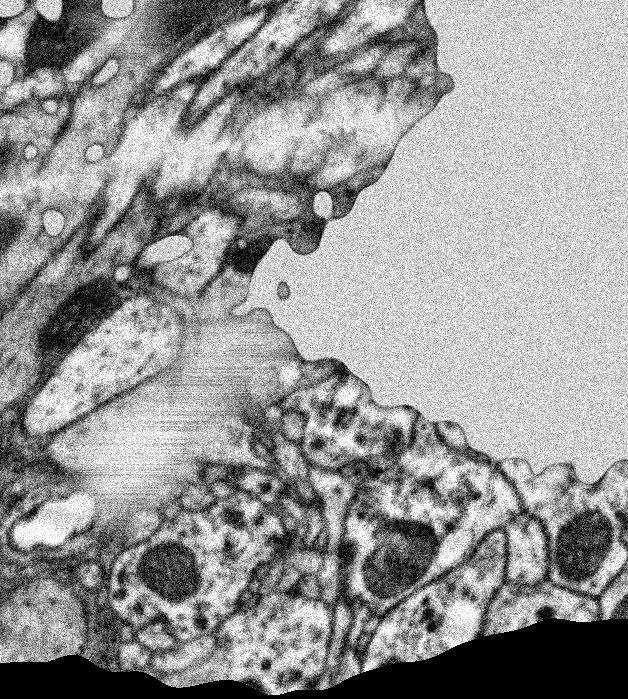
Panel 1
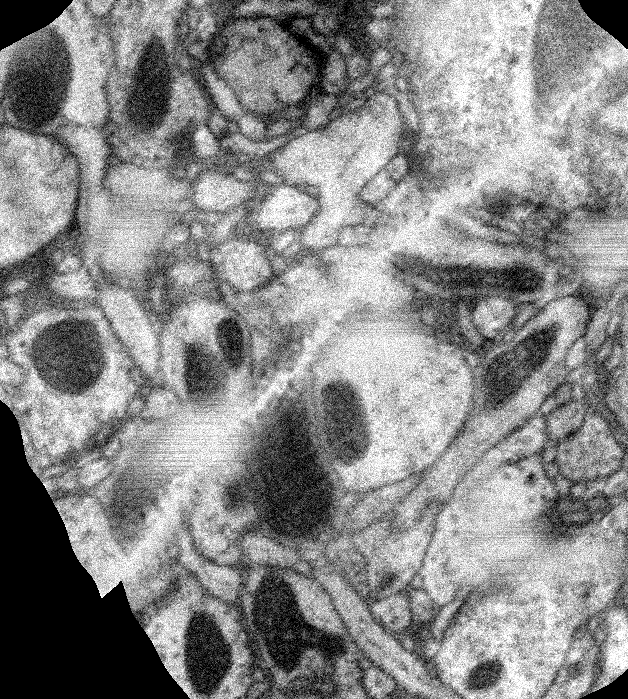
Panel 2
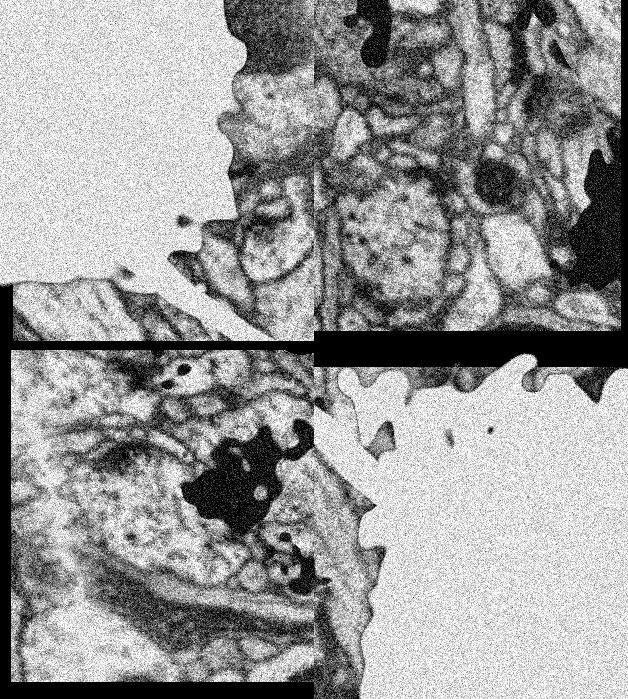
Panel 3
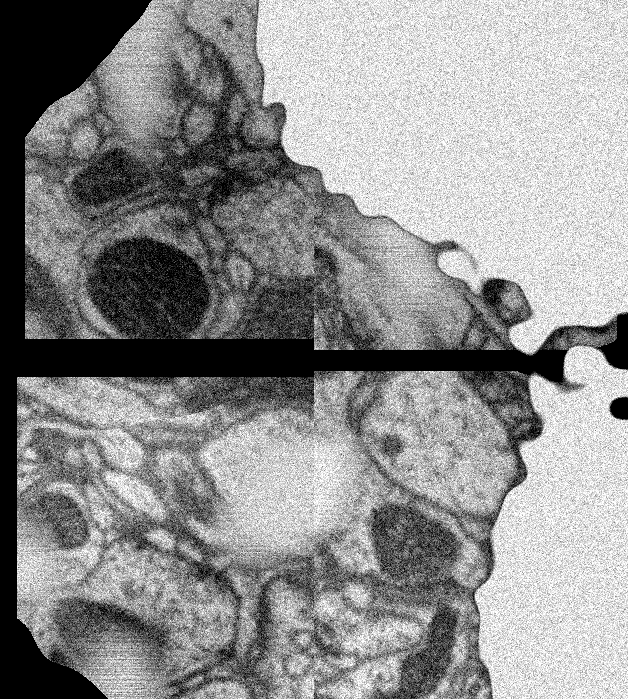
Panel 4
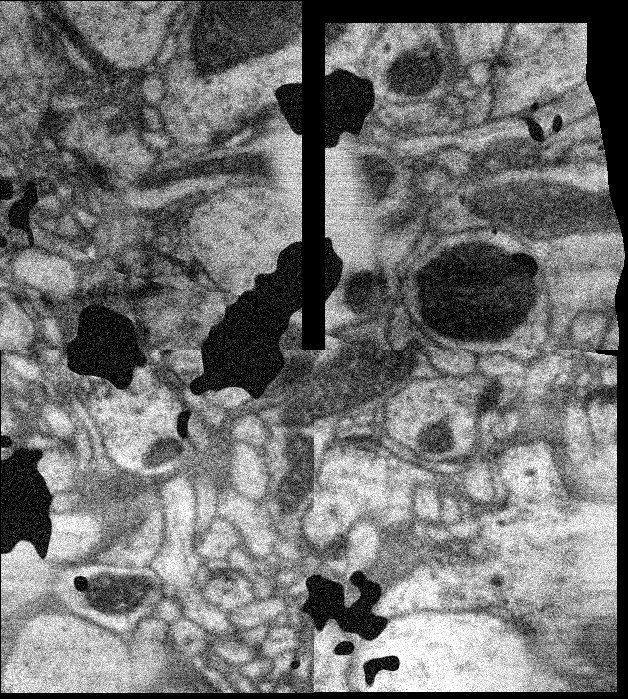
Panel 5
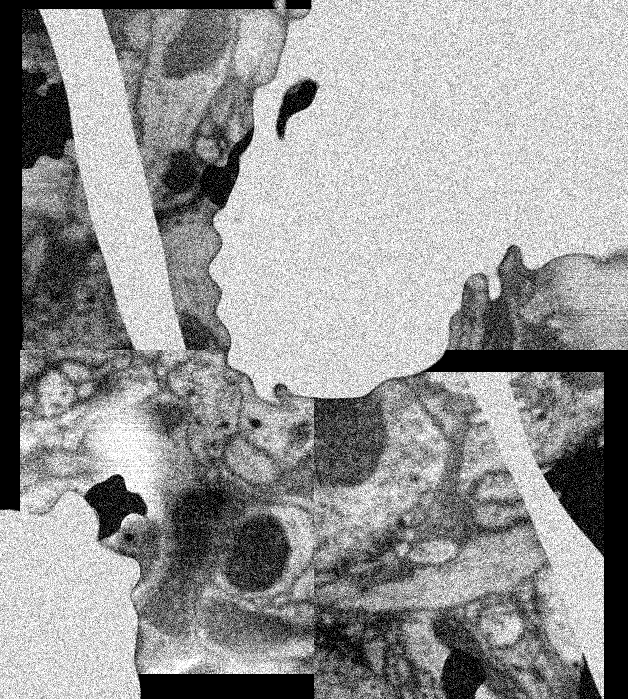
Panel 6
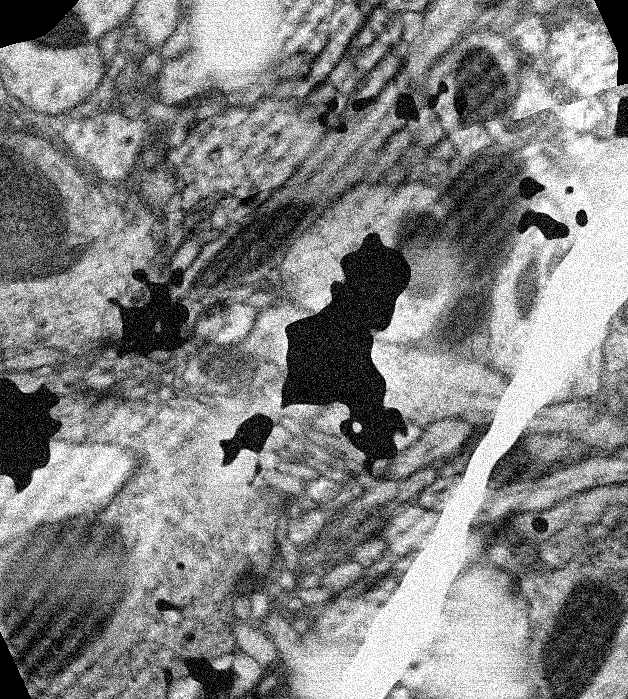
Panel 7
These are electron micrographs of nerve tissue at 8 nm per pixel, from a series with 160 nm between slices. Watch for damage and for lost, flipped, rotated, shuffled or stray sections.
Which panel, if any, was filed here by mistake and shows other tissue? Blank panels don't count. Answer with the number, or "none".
1

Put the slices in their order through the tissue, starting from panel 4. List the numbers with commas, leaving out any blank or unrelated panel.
4, 5, 6, 2, 7, 3

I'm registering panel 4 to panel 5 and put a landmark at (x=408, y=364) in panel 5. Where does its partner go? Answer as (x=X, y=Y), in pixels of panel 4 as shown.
(x=265, y=278)

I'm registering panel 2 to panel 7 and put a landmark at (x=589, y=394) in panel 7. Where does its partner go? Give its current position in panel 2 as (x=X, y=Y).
(x=170, y=347)

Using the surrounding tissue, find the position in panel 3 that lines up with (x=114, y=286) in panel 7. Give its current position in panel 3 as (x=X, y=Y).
(x=246, y=125)

